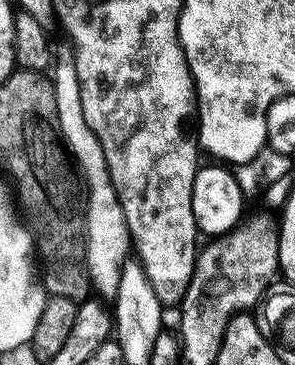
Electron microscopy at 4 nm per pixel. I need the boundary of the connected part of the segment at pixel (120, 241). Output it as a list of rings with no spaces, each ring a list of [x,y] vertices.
[[[66,58],[57,63],[58,60],[52,67],[52,72],[54,71],[52,82],[56,93],[58,129],[63,144],[68,148],[69,154],[73,156],[80,168],[80,175],[87,190],[84,238],[86,240],[88,280],[90,279],[91,285],[99,291],[97,294],[103,300],[110,301],[115,298],[117,287],[120,285],[122,267],[132,255],[129,225],[125,221],[124,209],[121,208],[116,189],[113,188],[110,180],[108,161],[104,161],[104,149],[100,145],[96,133],[92,133],[92,129],[88,129],[88,121],[84,121],[84,105],[80,101],[80,81],[73,62]]]

